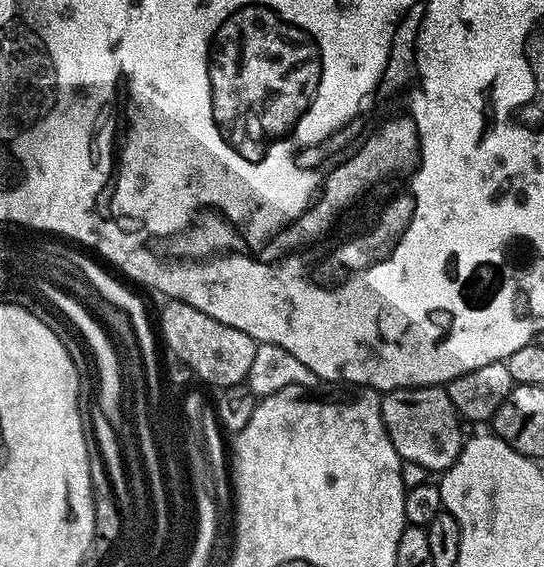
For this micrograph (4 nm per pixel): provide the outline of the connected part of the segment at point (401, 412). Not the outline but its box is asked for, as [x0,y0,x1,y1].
[381,386,464,473]

